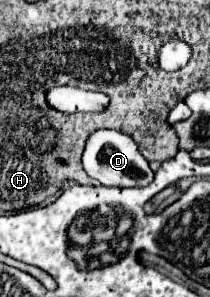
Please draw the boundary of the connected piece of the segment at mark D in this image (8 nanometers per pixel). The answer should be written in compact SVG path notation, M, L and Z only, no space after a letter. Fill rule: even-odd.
M95 130L85 144L83 152L83 168L85 172L99 180L103 186L115 186L115 188L139 188L147 186L153 180L153 170L149 168L149 162L139 152L135 140L129 134L123 134L119 130Z

